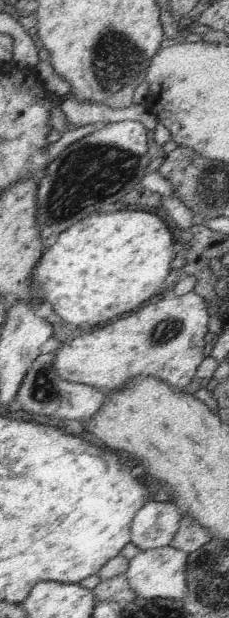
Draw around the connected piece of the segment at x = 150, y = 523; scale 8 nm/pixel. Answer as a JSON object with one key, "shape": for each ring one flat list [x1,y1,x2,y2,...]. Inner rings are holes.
{"shape":[[147,502,131,522,131,543,142,551,170,547,183,517,167,502]]}

